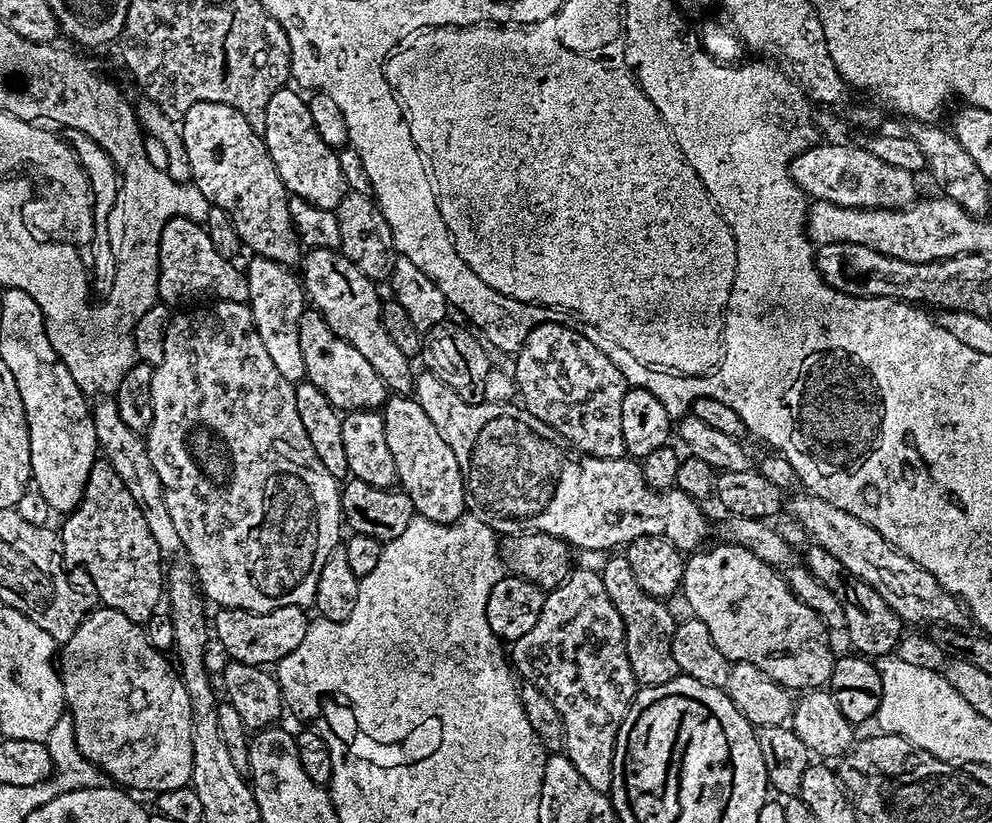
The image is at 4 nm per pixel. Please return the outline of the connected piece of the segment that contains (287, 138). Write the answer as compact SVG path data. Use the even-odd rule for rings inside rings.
M285 86L274 94L274 98L270 98L270 106L266 106L264 144L291 195L306 198L319 208L335 210L346 191L340 158L337 149L326 146L318 130L314 130L314 118L310 118L308 101L299 94L295 87Z

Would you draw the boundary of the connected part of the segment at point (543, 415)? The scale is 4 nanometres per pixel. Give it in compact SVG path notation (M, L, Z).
M552 318L545 319L543 324L537 324L534 330L530 330L529 336L526 338L524 345L521 346L519 352L515 353L514 360L516 360L516 368L514 367L514 379L518 389L519 399L522 403L522 408L528 413L529 417L533 421L545 424L548 428L553 428L555 435L562 438L565 432L568 432L565 438L563 438L569 445L576 448L577 453L583 454L584 456L597 456L603 460L618 460L625 455L625 444L622 436L622 400L623 396L627 394L629 390L629 384L626 378L623 377L622 370L616 365L616 360L613 357L608 357L594 341L588 336L583 336L576 328L571 328L568 324L555 324Z

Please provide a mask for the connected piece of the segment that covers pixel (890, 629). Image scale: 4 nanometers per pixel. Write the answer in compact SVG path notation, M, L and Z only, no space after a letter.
M820 545L808 546L808 557L806 563L809 570L824 586L829 586L834 590L835 596L842 602L842 608L846 615L845 633L853 648L859 655L869 658L882 658L889 655L896 647L904 630L904 623L900 616L888 606L885 599L868 583L860 580L859 576L854 576L850 571L842 566L838 558L823 550Z

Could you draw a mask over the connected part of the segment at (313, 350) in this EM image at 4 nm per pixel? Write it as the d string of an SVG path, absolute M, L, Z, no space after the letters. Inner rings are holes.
M305 307L298 333L305 358L306 380L316 386L337 410L345 413L366 412L379 409L388 400L390 389L382 382L374 366L370 366L370 362L366 362L366 358L362 358L362 354L358 354L350 342L338 338L338 334L330 330L326 318L315 307Z

